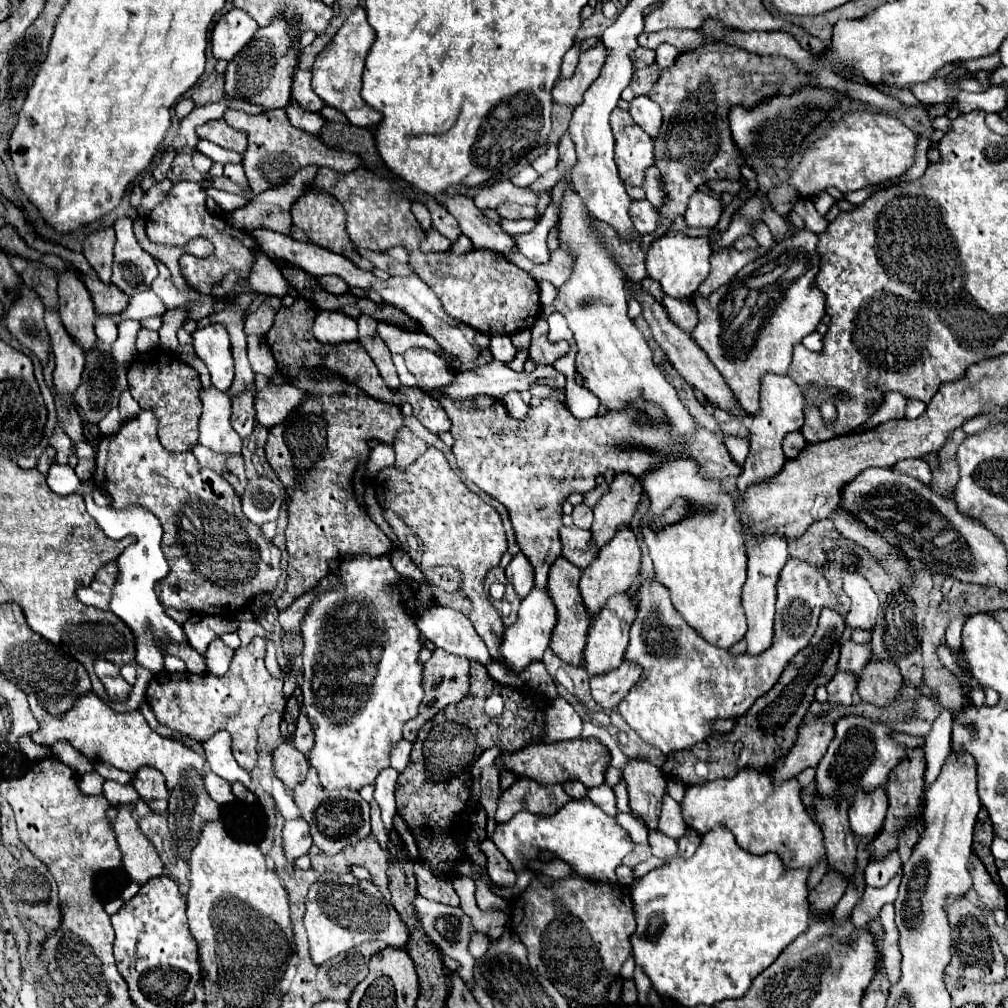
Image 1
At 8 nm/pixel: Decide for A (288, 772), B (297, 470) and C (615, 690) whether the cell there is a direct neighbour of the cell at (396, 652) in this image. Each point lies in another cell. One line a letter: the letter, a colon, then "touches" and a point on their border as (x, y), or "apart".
A: touches (308, 760)
B: touches (363, 553)
C: apart

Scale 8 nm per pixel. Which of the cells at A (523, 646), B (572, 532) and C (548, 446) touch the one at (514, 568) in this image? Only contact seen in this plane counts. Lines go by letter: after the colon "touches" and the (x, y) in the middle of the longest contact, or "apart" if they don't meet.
A: touches (528, 592)
B: apart
C: touches (531, 566)

